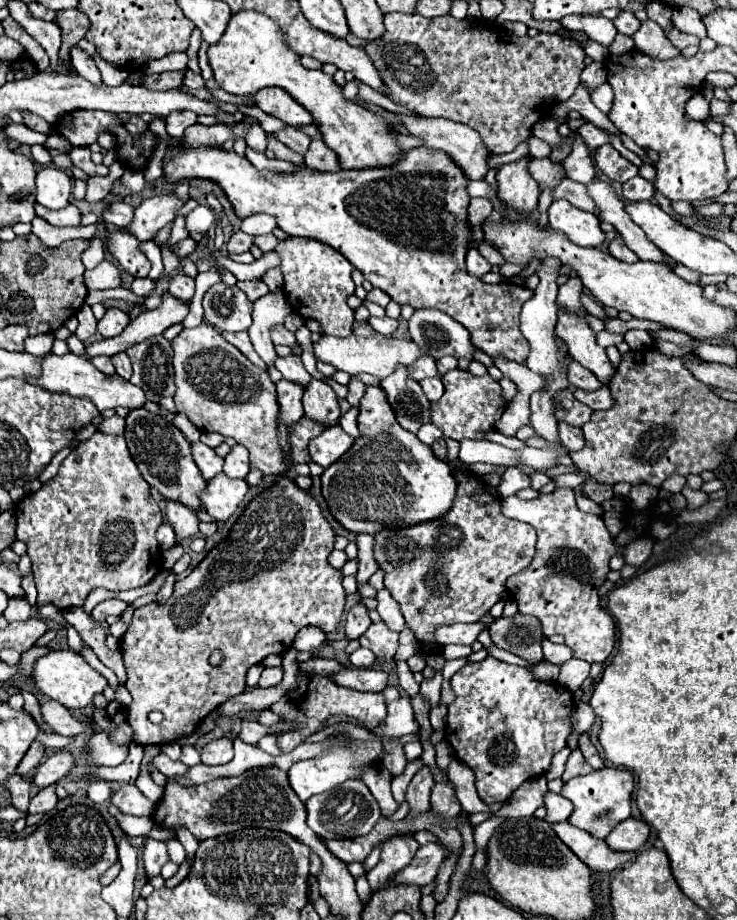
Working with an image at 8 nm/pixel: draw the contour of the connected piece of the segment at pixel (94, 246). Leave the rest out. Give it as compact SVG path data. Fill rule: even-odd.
M97 237L92 238L87 250L81 256L86 270L94 269L104 259L104 253L106 253L106 247L103 240Z

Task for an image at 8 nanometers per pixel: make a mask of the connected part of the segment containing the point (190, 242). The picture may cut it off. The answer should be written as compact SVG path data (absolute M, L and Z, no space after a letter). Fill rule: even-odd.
M186 237L186 239L182 239L180 243L176 243L172 249L182 257L182 255L190 255L190 253L196 249L196 245L198 245L198 243L196 243L192 237Z

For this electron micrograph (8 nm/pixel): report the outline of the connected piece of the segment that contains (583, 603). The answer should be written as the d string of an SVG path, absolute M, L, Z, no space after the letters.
M554 489L550 495L540 495L532 501L522 501L518 497L506 497L506 499L502 499L502 511L506 513L506 517L526 521L538 531L536 555L534 555L530 567L508 577L508 581L506 581L508 591L512 593L512 597L518 603L518 611L536 617L542 623L544 637L564 635L566 645L574 651L574 657L584 659L588 663L606 661L614 649L616 625L614 625L612 617L602 609L598 589L606 581L606 575L610 573L608 561L616 555L616 543L614 543L612 535L606 531L602 517L580 511L572 489Z

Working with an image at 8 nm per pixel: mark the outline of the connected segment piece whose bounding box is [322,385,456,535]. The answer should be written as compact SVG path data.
M368 385L360 401L358 415L360 437L352 443L342 459L332 463L322 473L322 495L330 505L334 517L352 533L370 533L374 535L380 527L406 527L408 523L422 523L424 519L436 519L444 515L448 505L456 495L456 481L446 461L440 461L434 451L424 445L414 433L406 431L388 403L386 391L380 385Z

